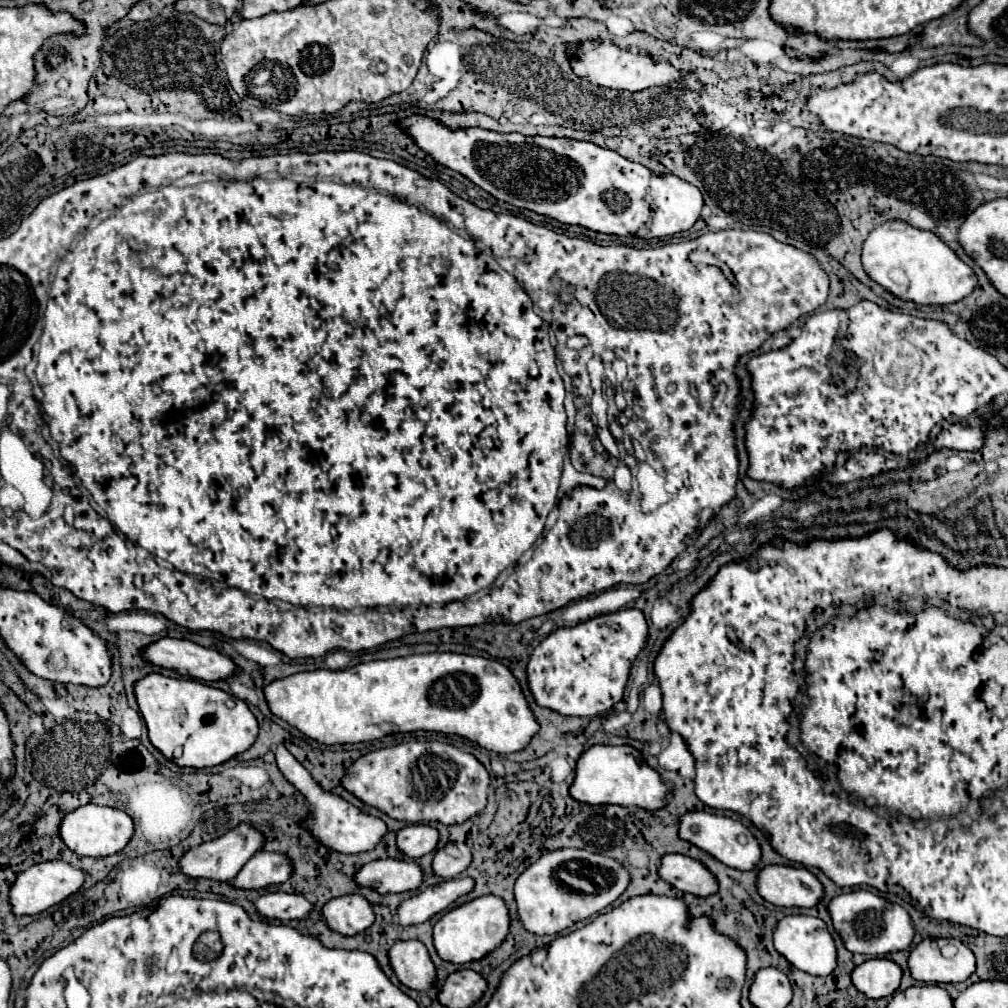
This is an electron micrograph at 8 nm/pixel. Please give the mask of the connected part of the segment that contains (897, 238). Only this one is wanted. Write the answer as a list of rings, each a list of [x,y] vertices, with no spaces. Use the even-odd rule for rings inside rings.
[[[886,221],[866,237],[862,245],[862,267],[894,297],[918,305],[942,307],[958,303],[970,295],[978,283],[974,271],[960,261],[946,243],[942,243],[934,233],[916,229],[906,221]]]

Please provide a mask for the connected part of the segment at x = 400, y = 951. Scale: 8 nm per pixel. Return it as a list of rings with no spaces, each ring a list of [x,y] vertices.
[[[396,941],[388,949],[388,959],[402,985],[416,991],[424,991],[432,985],[436,969],[420,941]]]

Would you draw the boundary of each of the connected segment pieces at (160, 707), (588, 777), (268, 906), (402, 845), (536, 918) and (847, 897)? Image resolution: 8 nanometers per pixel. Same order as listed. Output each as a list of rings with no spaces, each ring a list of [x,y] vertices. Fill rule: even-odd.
[[[150,673],[134,683],[134,695],[148,727],[150,743],[178,767],[202,769],[220,765],[230,757],[246,751],[258,735],[256,717],[244,701],[236,699],[234,707],[226,707],[224,701],[232,695],[196,679],[176,679]],[[176,747],[182,747],[180,757],[174,757]]]
[[[594,745],[586,749],[576,763],[576,775],[570,785],[570,797],[586,805],[610,803],[610,805],[622,805],[622,807],[660,809],[668,799],[668,787],[662,783],[660,775],[646,765],[644,757],[634,747]]]
[[[266,893],[254,901],[256,913],[266,919],[290,921],[306,917],[314,905],[306,901],[306,897],[290,895],[290,893]]]
[[[408,825],[396,833],[398,851],[410,859],[418,859],[434,851],[438,843],[438,831],[428,825]]]
[[[558,849],[544,853],[514,883],[516,913],[522,927],[534,935],[556,935],[570,925],[600,913],[614,903],[630,881],[628,871],[614,859],[582,851]]]
[[[852,891],[834,897],[828,905],[828,913],[844,947],[852,953],[884,957],[886,953],[908,949],[914,937],[914,927],[910,925],[908,911],[870,891]]]

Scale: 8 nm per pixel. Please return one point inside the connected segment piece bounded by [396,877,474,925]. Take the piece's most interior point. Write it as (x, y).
(417, 909)

